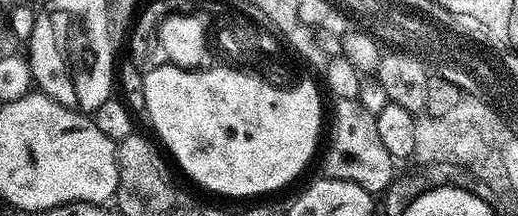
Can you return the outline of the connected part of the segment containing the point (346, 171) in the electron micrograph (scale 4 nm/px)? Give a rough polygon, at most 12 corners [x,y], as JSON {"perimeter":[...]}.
{"perimeter":[[336,100],[323,175],[373,194],[394,179],[376,116]]}

